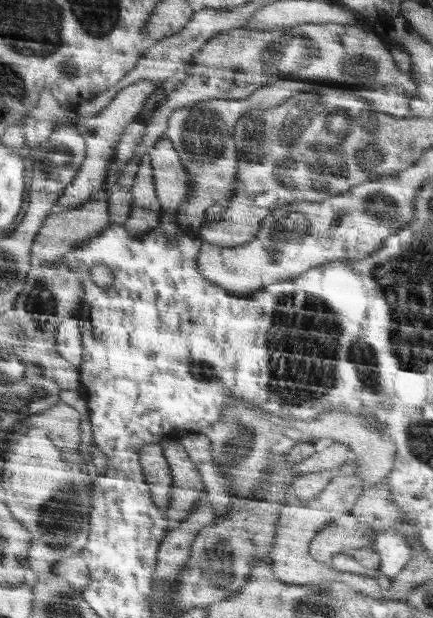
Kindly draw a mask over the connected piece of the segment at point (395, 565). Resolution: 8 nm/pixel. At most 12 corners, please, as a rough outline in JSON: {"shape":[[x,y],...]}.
{"shape":[[378,534],[376,550],[382,558],[380,570],[396,578],[408,564],[406,546],[398,544],[398,534]]}

